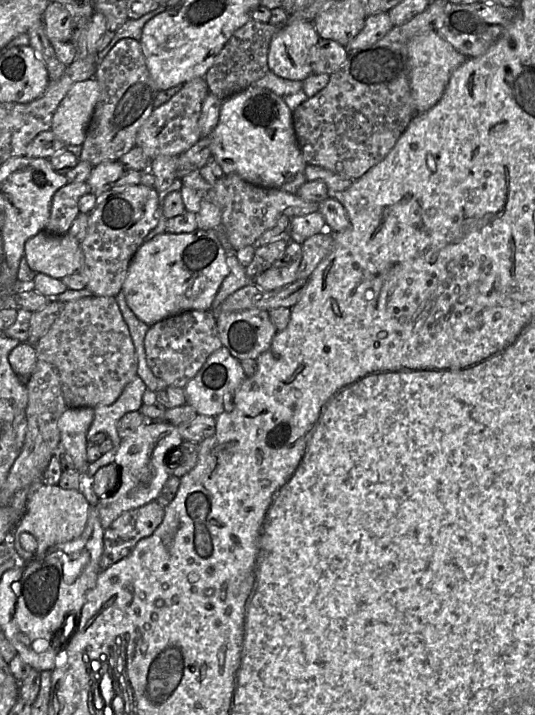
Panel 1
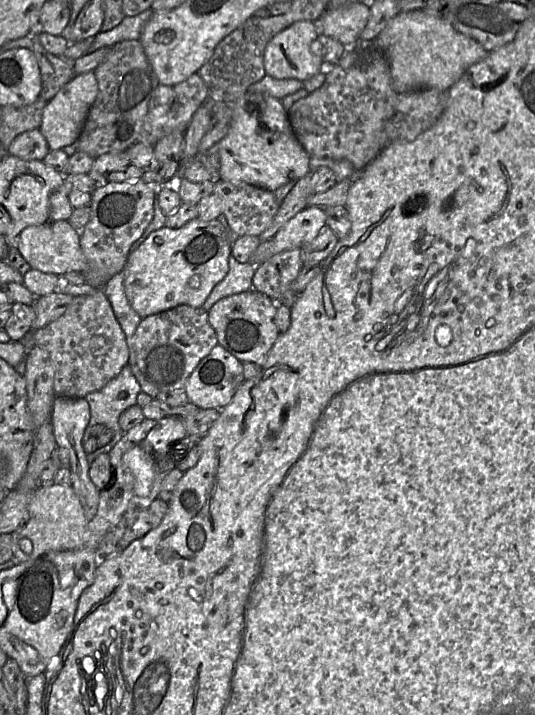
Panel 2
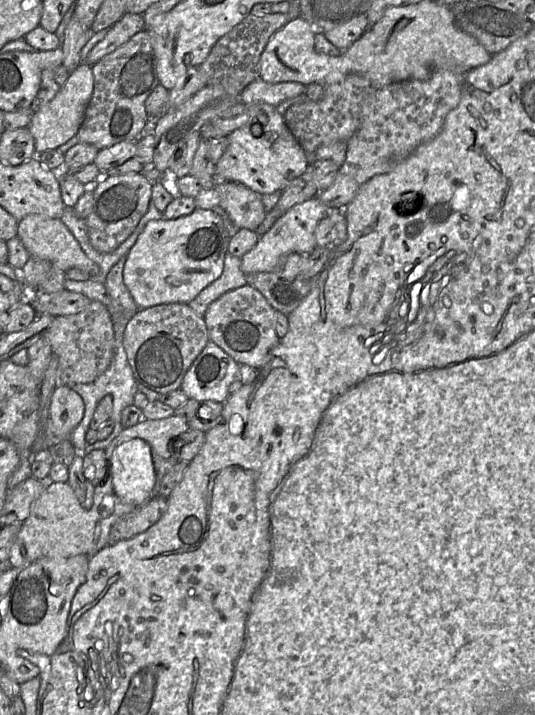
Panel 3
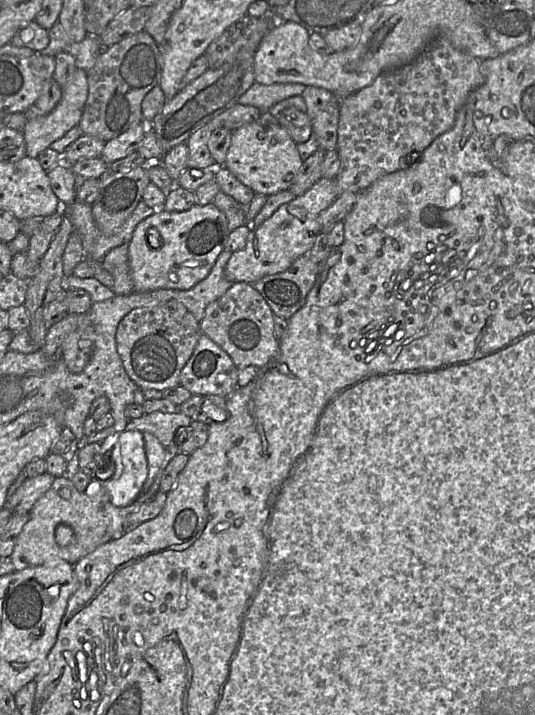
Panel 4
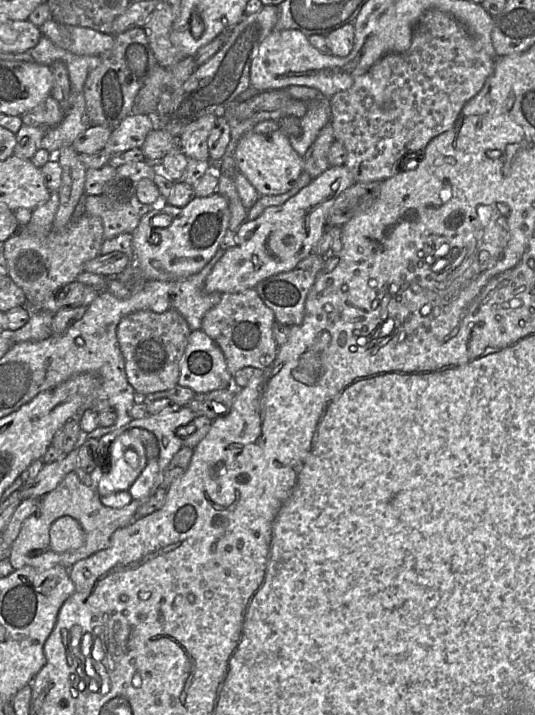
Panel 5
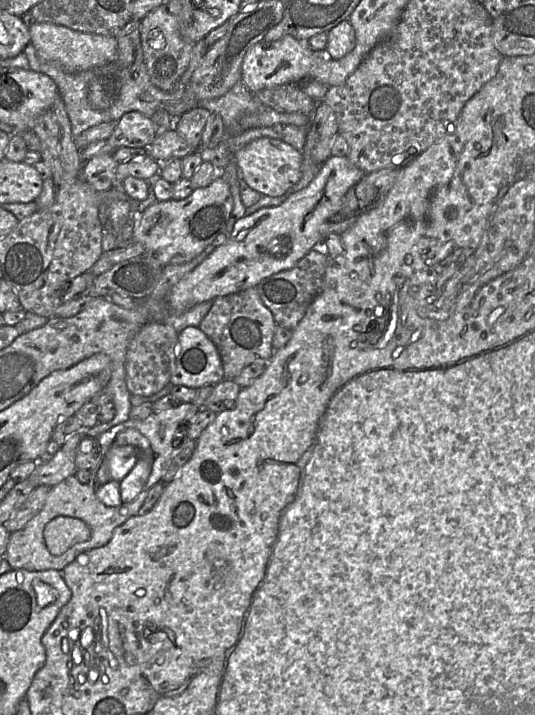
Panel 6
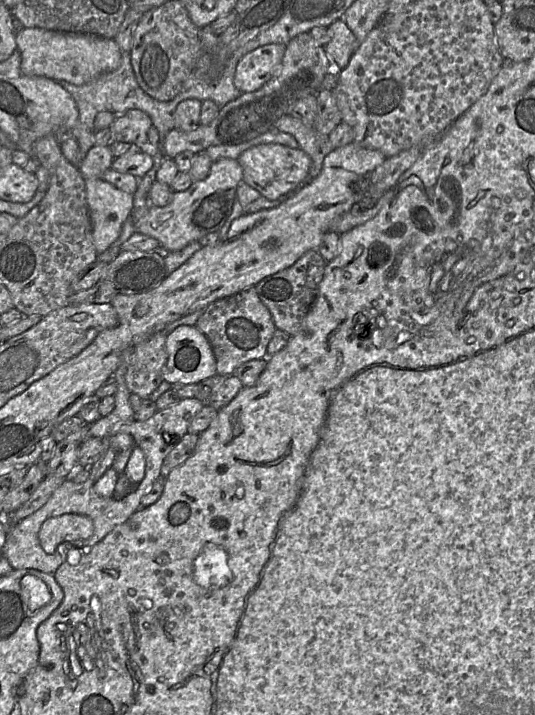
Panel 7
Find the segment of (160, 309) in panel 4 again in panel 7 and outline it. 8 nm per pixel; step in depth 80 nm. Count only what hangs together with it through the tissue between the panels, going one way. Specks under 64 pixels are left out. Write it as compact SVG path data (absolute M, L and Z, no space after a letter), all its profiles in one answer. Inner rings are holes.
M160 331L134 347L126 384L130 392L142 400L149 398L164 380L162 369L167 362L166 338L165 331Z

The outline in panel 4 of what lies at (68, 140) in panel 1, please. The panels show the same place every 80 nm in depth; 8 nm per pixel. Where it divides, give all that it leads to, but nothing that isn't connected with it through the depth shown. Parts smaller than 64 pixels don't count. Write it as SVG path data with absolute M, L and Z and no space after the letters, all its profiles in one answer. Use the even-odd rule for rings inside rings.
M76 68L62 87L62 97L57 106L49 114L27 121L22 130L26 156L37 158L53 142L79 125L87 97L87 71Z

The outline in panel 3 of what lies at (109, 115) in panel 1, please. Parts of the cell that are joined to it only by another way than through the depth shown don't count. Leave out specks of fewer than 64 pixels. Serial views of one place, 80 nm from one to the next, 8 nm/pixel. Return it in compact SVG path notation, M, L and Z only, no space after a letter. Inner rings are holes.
M148 31L137 32L125 44L92 65L91 69L94 88L79 128L79 143L93 145L100 151L123 141L138 141L150 134L145 101L160 80Z

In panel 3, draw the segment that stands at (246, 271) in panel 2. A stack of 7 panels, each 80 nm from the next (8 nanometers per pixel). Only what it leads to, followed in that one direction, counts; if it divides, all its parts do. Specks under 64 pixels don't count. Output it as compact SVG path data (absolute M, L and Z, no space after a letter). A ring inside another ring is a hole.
M227 252L221 276L205 287L187 304L196 314L203 316L213 301L226 292L244 286L247 283L248 276L241 269L241 258Z

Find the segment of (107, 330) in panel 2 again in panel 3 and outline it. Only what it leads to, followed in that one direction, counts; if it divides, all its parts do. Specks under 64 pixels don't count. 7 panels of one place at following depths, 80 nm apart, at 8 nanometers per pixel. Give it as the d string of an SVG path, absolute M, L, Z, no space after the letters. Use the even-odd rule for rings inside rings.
M91 301L83 311L69 316L55 317L41 338L45 338L51 346L53 354L58 357L56 387L93 382L109 367L115 346L113 320L106 305L99 301Z

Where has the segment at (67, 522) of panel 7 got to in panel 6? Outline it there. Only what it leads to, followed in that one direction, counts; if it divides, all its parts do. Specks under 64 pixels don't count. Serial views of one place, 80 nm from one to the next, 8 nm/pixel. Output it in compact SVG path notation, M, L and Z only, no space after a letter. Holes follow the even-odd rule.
M58 516L49 521L43 537L47 550L54 556L65 553L73 546L88 540L90 528L78 518Z

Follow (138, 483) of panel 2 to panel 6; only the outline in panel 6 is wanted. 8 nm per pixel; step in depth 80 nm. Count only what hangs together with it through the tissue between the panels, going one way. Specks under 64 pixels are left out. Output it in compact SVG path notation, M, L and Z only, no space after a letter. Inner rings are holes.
M113 443L98 468L97 475L101 481L97 488L109 481L122 481L137 463L138 453L138 449L133 446L118 446Z

